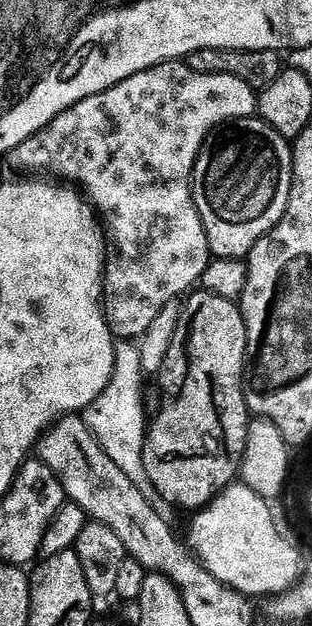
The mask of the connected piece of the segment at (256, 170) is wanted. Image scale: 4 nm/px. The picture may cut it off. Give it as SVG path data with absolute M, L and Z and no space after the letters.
M242 117L211 133L194 165L192 192L215 258L249 258L259 239L280 223L288 207L293 174L291 142L261 117Z

